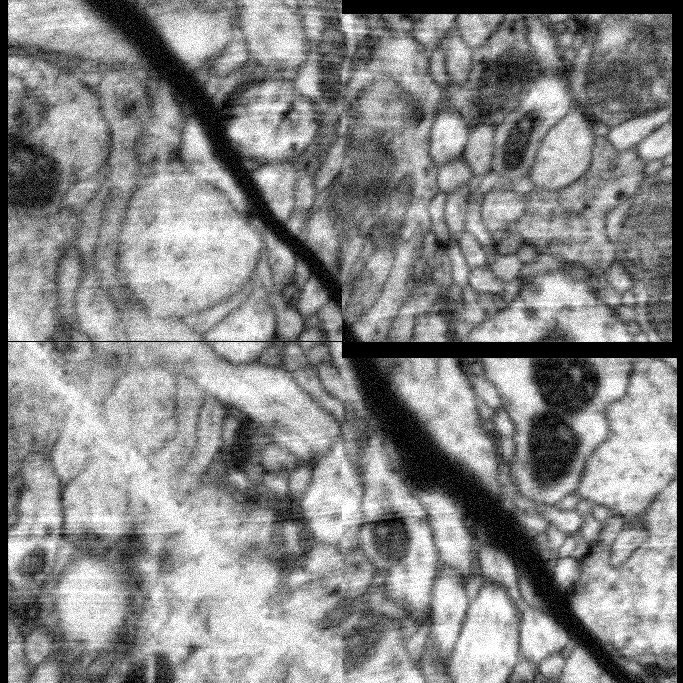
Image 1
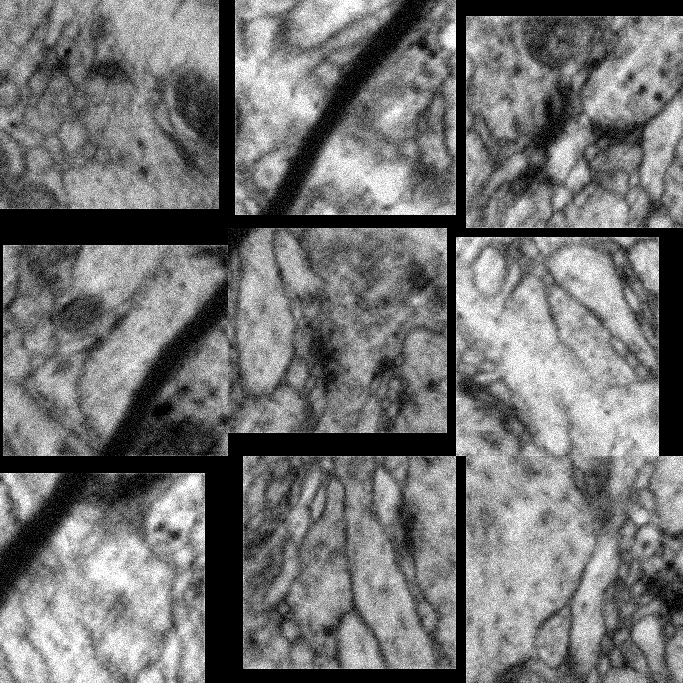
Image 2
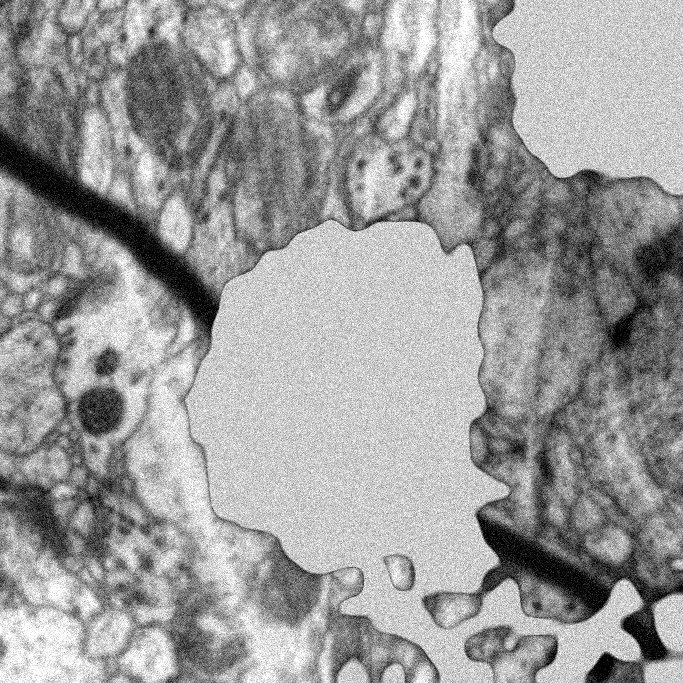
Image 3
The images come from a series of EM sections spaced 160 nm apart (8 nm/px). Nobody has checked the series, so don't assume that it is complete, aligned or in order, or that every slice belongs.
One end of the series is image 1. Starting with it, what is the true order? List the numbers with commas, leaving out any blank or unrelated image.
1, 3, 2

